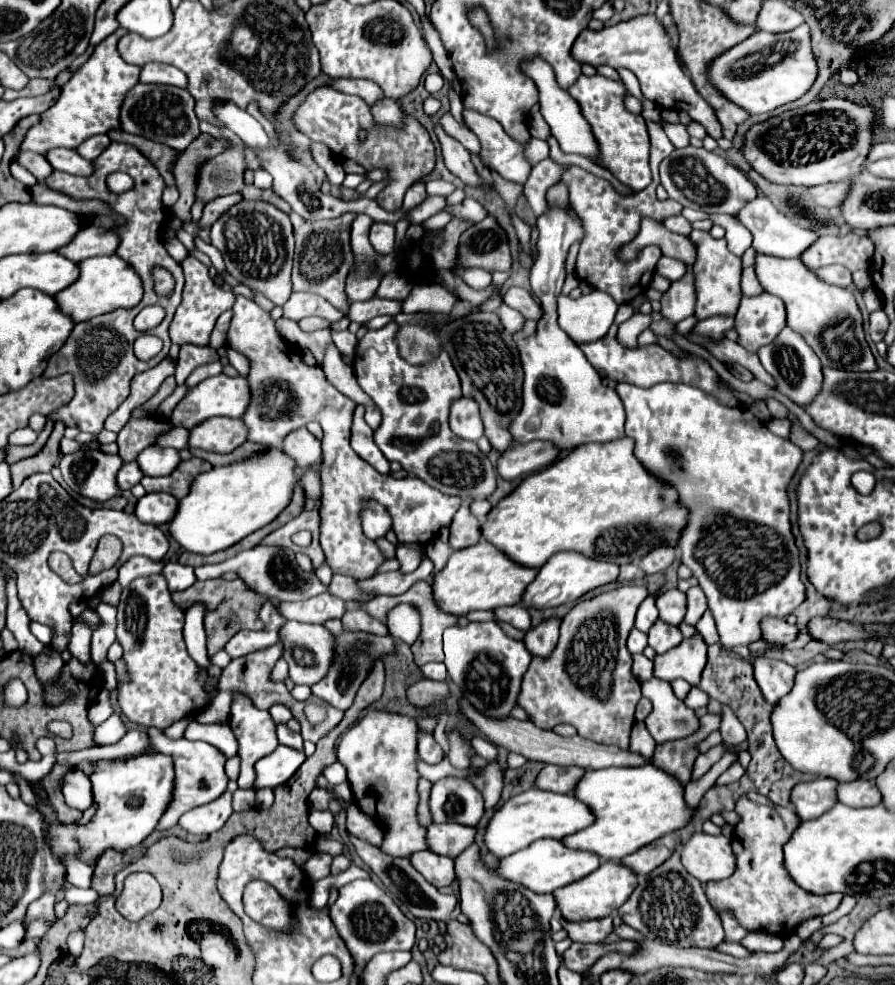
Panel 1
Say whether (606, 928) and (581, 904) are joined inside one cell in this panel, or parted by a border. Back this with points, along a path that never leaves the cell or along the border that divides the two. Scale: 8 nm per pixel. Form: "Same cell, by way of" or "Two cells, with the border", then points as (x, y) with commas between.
Two cells, with the border (560, 917), (563, 920), (569, 921), (570, 923), (579, 923), (593, 921), (596, 919), (602, 919), (607, 916), (613, 916)

